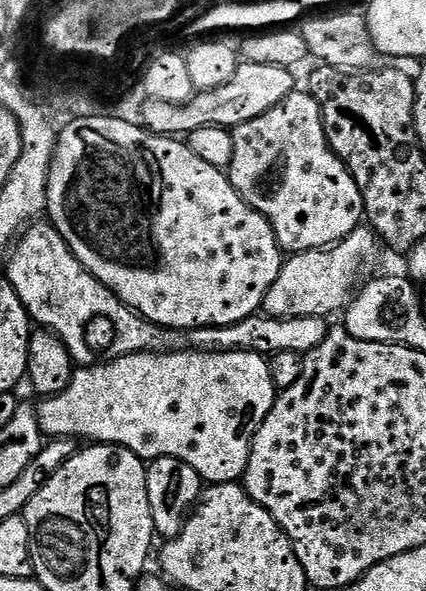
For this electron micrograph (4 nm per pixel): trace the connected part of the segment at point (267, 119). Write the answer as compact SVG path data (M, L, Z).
M294 92L289 94L276 107L265 112L264 115L257 116L256 119L249 120L247 123L241 123L241 125L234 127L233 160L229 167L229 177L233 188L245 200L245 204L249 204L254 210L261 212L261 216L265 216L269 220L269 224L277 236L279 247L288 255L300 254L301 252L309 252L311 250L326 250L328 246L334 246L342 238L348 238L361 225L365 218L361 192L357 188L353 176L347 171L347 165L331 151L331 145L325 136L321 108L310 92L303 92L303 94L301 92Z

